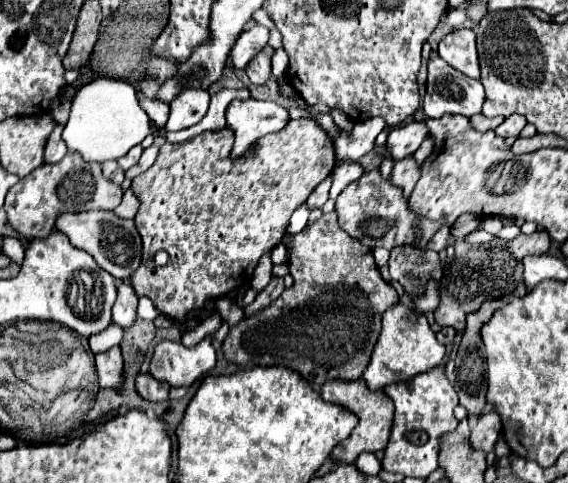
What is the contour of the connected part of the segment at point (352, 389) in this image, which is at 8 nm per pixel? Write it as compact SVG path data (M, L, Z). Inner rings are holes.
M362 379L348 381L348 383L346 381L328 381L322 387L322 399L350 409L360 419L360 423L354 429L354 433L346 441L338 443L338 447L334 447L332 457L338 457L338 459L342 457L342 463L354 463L360 453L376 453L376 451L386 449L390 429L392 429L394 403L384 391L370 391Z

